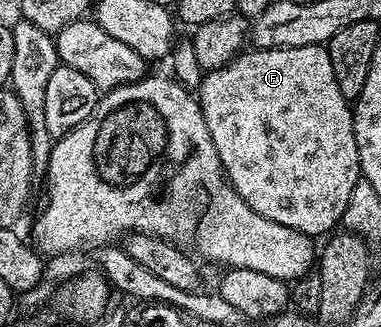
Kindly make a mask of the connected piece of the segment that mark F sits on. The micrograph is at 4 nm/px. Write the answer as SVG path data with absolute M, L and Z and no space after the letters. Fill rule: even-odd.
M325 45L287 47L286 49L253 49L242 52L231 63L218 69L210 69L202 76L199 100L203 119L207 123L207 131L211 135L211 143L215 143L215 151L219 155L221 166L225 168L229 184L245 200L247 207L251 207L251 211L259 211L263 219L271 219L271 223L283 223L283 227L303 231L314 239L320 238L320 233L332 234L341 225L341 216L343 211L347 211L351 191L355 191L355 183L362 180L361 164L359 163L359 147L355 143L351 103L345 98L343 91L339 91L339 83L335 83L331 55Z

